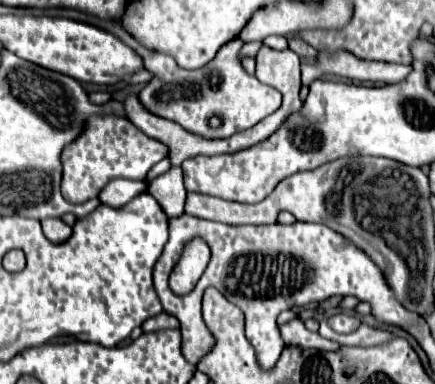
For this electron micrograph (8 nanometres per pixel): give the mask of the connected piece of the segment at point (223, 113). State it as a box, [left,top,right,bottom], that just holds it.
[132,40,282,138]

